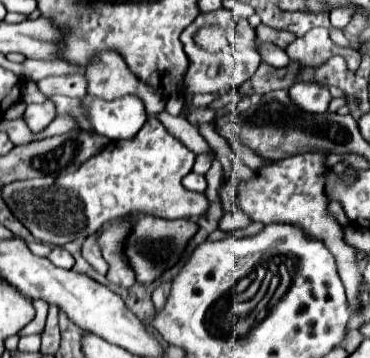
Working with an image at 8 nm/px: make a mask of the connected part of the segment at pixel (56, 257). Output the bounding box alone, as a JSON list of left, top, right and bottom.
[48,248,74,268]

